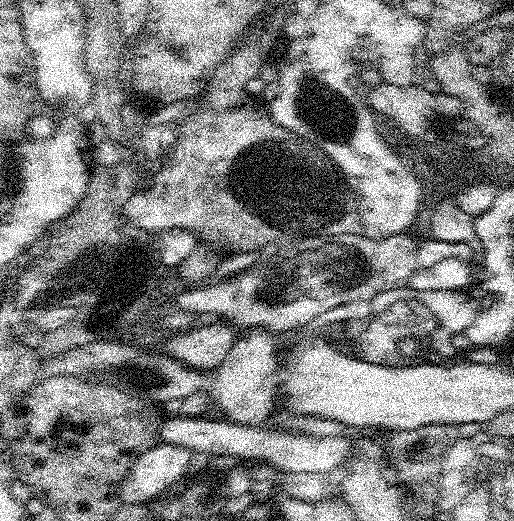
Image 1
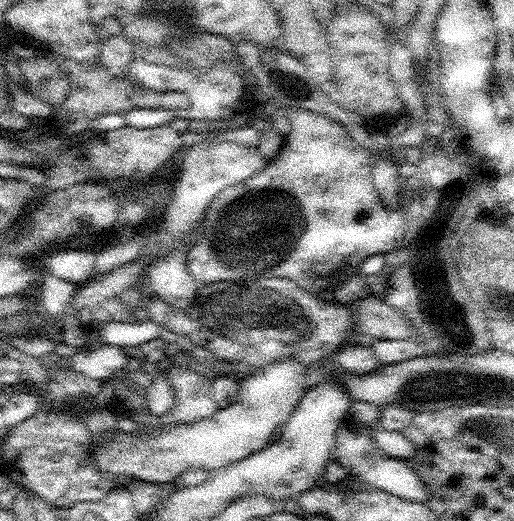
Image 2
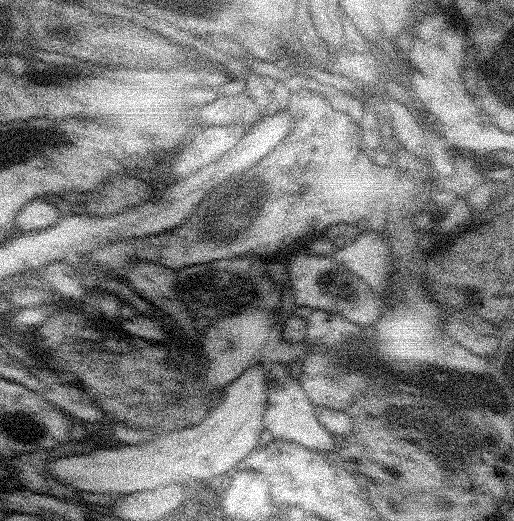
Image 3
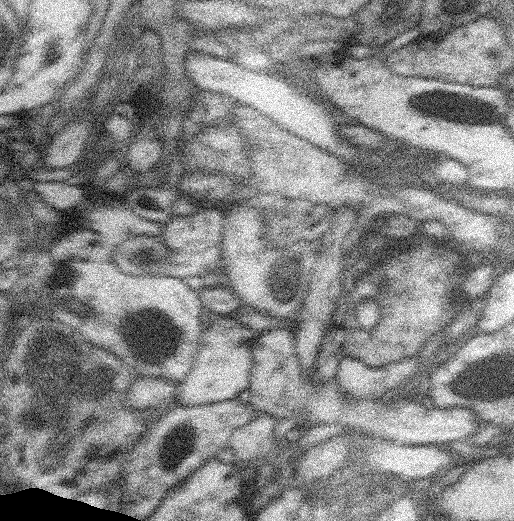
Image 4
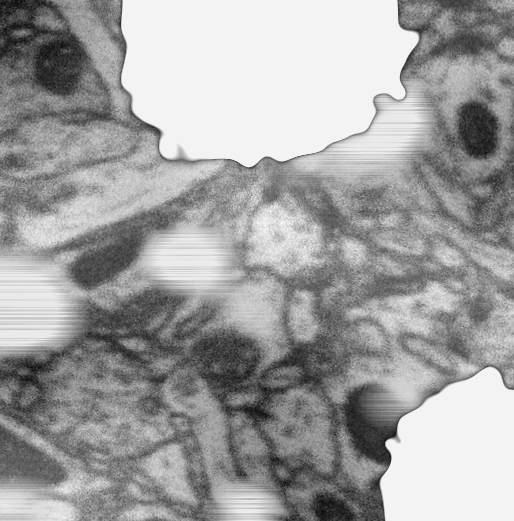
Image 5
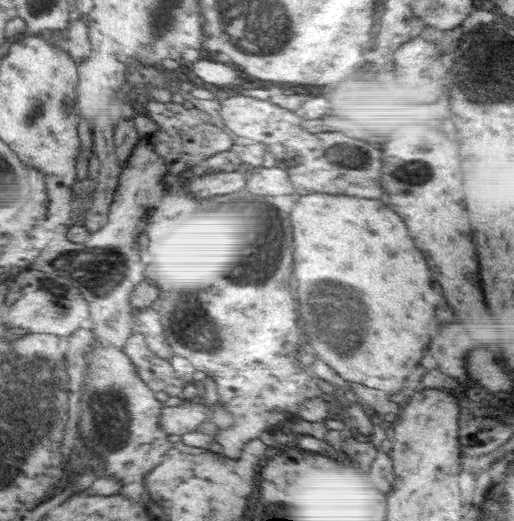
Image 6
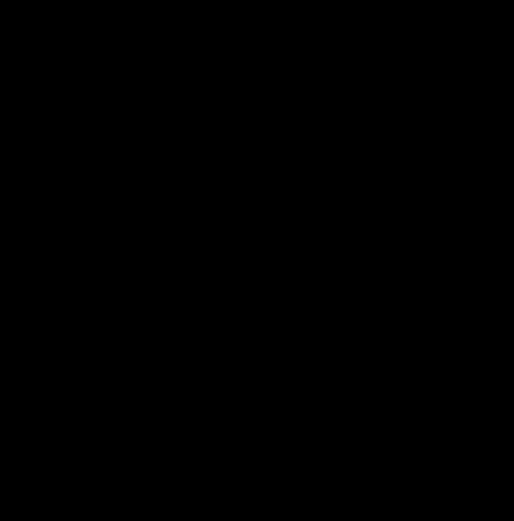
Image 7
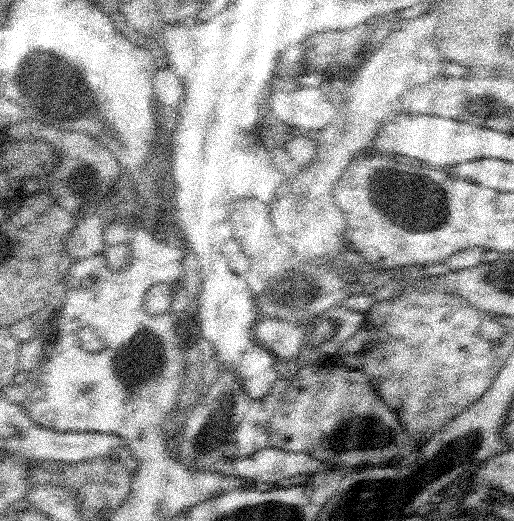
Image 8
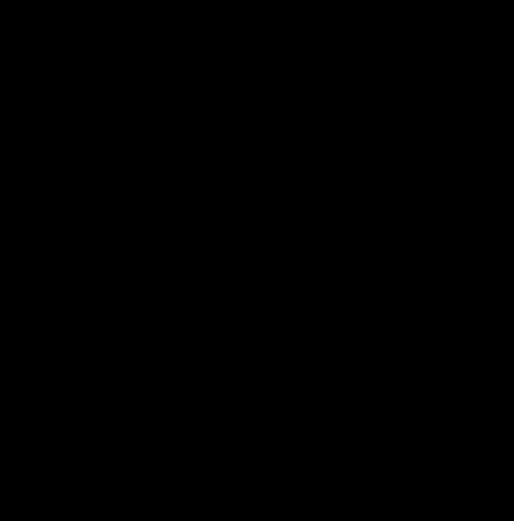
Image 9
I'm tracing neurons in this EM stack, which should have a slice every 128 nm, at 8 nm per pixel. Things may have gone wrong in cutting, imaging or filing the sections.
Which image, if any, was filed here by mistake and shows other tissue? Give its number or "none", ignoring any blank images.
6

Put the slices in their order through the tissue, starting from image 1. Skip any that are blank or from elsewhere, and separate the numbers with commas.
1, 2, 3, 4, 5, 8

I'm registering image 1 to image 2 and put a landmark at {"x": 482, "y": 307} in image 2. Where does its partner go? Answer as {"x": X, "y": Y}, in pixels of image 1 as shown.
{"x": 75, "y": 296}

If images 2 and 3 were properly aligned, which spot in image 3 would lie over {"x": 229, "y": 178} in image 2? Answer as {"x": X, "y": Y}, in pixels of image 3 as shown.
{"x": 215, "y": 162}

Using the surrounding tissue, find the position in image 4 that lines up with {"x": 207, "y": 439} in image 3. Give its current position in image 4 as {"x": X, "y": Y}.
{"x": 307, "y": 387}

